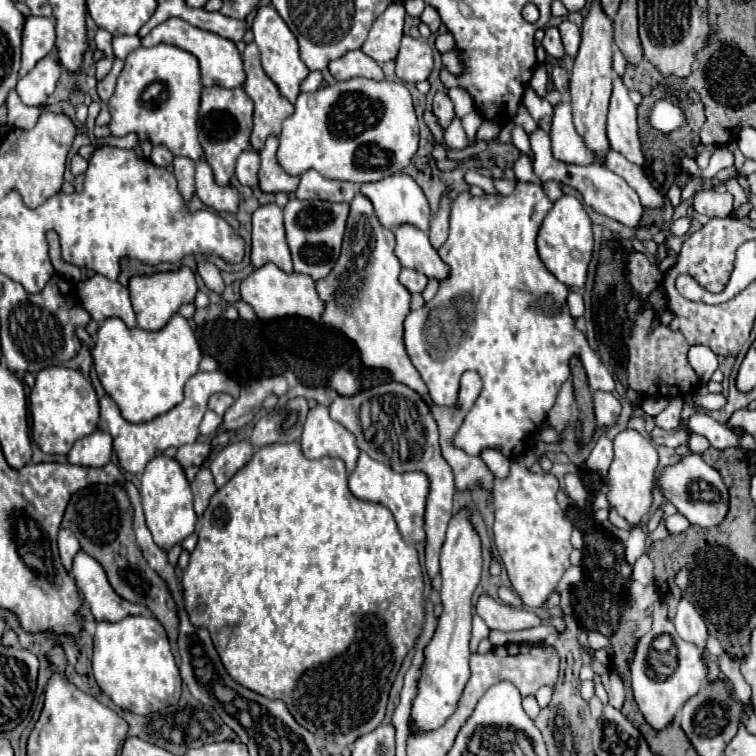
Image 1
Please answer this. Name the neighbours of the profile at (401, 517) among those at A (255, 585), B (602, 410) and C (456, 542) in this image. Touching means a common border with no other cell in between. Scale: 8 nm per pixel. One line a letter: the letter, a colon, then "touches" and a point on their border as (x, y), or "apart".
A: touches (381, 505)
B: apart
C: apart

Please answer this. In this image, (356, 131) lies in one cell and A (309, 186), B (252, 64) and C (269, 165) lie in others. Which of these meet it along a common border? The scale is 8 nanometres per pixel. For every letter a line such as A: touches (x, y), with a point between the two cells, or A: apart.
A: touches (328, 177)
B: touches (286, 117)
C: touches (279, 162)

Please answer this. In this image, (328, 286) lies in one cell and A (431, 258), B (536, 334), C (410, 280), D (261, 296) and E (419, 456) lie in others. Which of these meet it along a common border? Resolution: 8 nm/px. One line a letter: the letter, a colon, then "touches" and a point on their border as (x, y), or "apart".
A: touches (394, 250)
B: touches (402, 337)
C: touches (401, 282)
D: touches (321, 299)
E: touches (412, 388)

